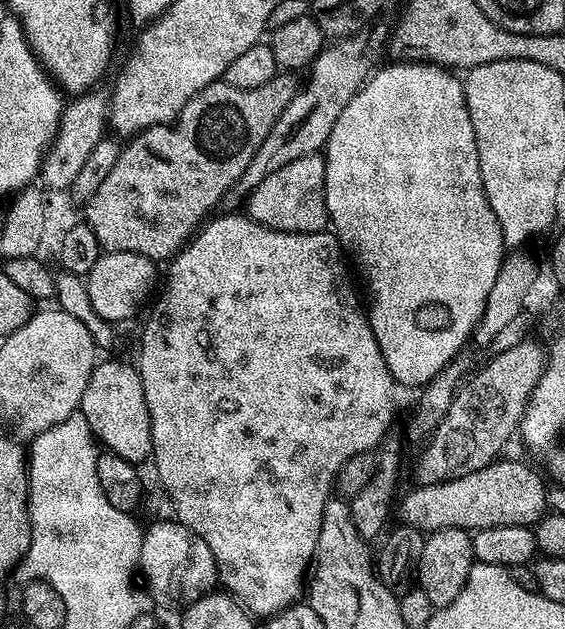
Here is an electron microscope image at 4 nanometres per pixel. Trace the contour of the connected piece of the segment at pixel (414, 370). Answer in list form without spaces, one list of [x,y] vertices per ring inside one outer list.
[[[394,60],[391,66],[375,69],[374,73],[366,80],[366,85],[362,86],[356,92],[356,96],[352,96],[352,100],[348,100],[348,108],[344,108],[344,112],[340,112],[340,120],[336,120],[336,128],[332,128],[332,136],[328,136],[324,147],[324,157],[326,159],[326,211],[330,213],[329,225],[332,227],[332,233],[335,238],[342,244],[343,251],[348,252],[349,257],[358,261],[358,266],[362,269],[362,274],[366,277],[366,282],[370,285],[370,306],[368,302],[368,317],[370,327],[376,336],[376,344],[380,344],[380,352],[384,356],[384,360],[388,364],[388,372],[393,376],[395,383],[399,387],[416,386],[415,388],[423,388],[432,379],[440,373],[451,361],[459,357],[463,353],[462,345],[471,341],[474,333],[474,327],[477,326],[484,312],[485,305],[488,301],[488,294],[492,290],[493,284],[500,273],[503,259],[508,254],[508,247],[504,236],[500,232],[500,220],[496,220],[496,212],[492,212],[492,204],[488,204],[486,193],[482,187],[482,177],[480,176],[480,156],[476,148],[476,132],[472,128],[472,116],[468,112],[468,104],[466,103],[466,88],[463,79],[457,73],[451,72],[447,67],[436,66],[432,62],[420,62],[417,60]]]

